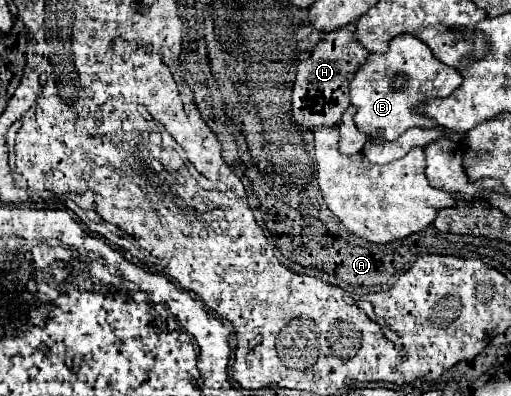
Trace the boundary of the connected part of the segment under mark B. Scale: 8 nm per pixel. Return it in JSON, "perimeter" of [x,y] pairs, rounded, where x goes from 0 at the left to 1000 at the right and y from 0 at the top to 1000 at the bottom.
{"perimeter":[[[804,86],[773,91],[761,106],[753,136],[726,136],[706,172],[699,172],[687,212],[687,263],[699,273],[695,313],[722,348],[777,354],[796,323],[828,318],[847,323],[851,303],[840,303],[824,288],[812,288],[804,273],[816,258],[840,247],[871,247],[902,217],[902,187],[894,172],[883,172],[859,157],[836,111]]]}

